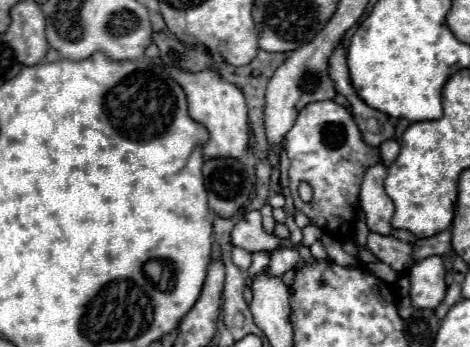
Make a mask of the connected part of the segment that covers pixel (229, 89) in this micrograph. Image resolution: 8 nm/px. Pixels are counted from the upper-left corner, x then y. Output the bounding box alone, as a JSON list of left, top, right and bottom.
[172,71,248,159]

